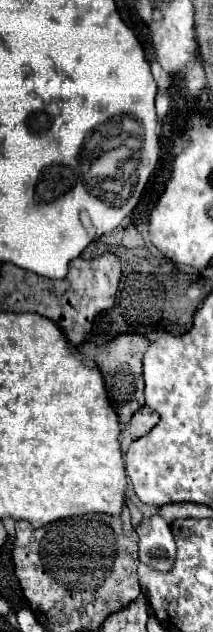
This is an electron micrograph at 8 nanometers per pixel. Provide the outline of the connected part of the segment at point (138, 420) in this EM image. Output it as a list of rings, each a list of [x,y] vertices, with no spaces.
[[[142,406],[142,408],[132,416],[130,426],[128,426],[128,428],[130,428],[132,438],[136,440],[138,436],[148,434],[148,432],[152,430],[152,426],[156,426],[156,422],[158,422],[158,414],[156,414],[152,408]]]

